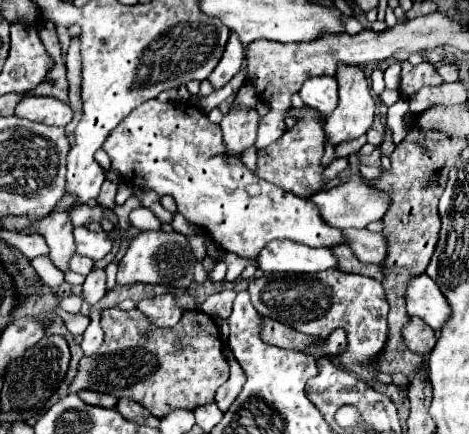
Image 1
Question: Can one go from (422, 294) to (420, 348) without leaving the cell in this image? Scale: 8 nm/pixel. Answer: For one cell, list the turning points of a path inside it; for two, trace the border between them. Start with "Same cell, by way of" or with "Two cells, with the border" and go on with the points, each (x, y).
Two cells, with the border (410, 316), (414, 316), (414, 318), (423, 319), (423, 321), (427, 323), (429, 327), (432, 327), (436, 332)

